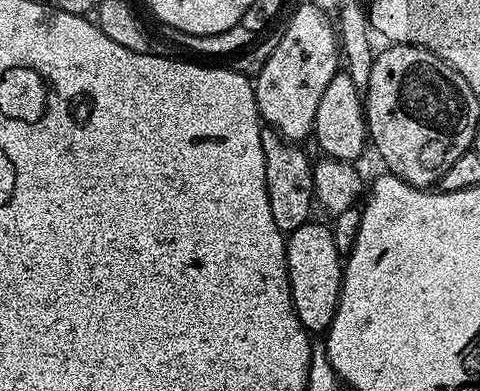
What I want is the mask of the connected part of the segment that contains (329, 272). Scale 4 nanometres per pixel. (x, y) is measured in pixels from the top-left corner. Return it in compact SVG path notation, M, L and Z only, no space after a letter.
M316 222L302 224L289 232L286 239L292 300L299 320L310 333L325 332L332 323L343 279L342 255L334 245L331 228Z

